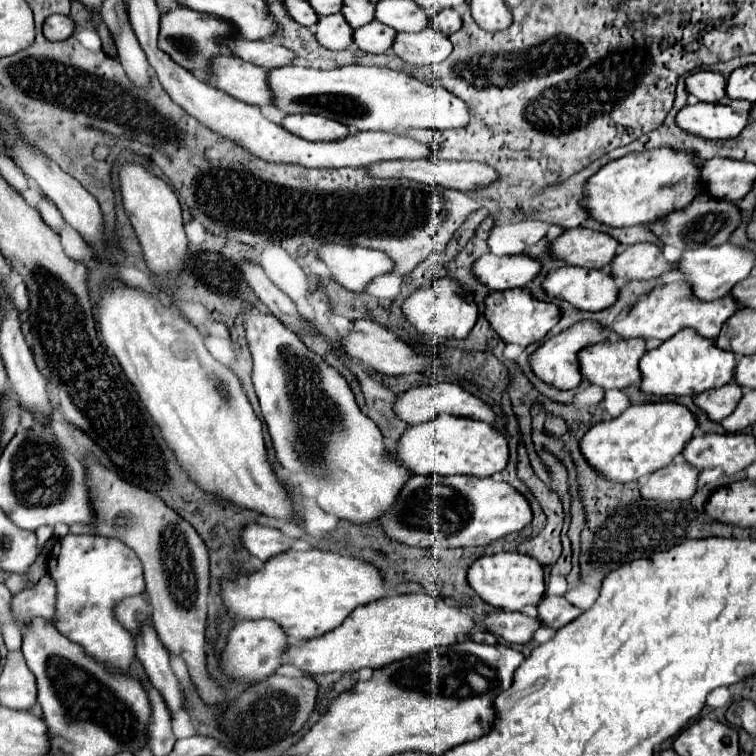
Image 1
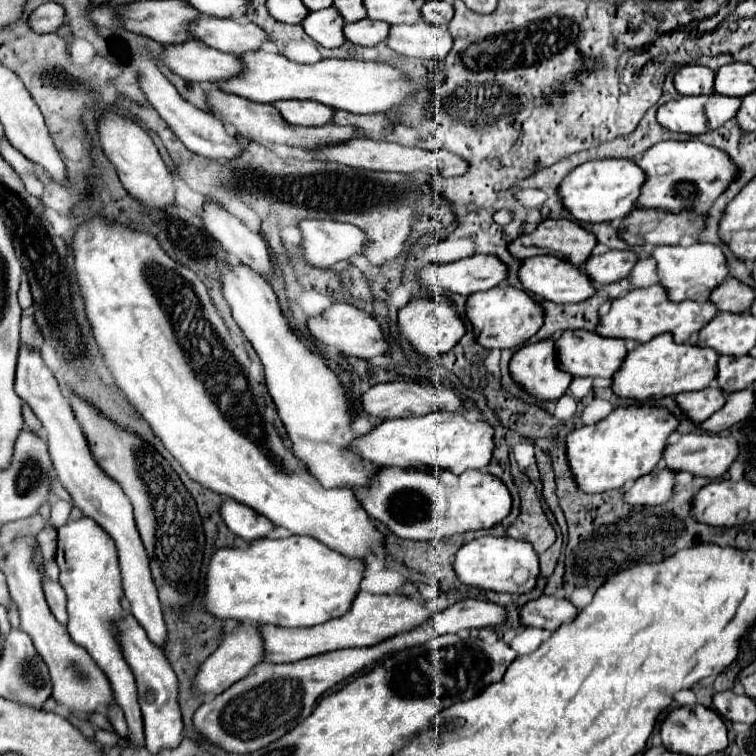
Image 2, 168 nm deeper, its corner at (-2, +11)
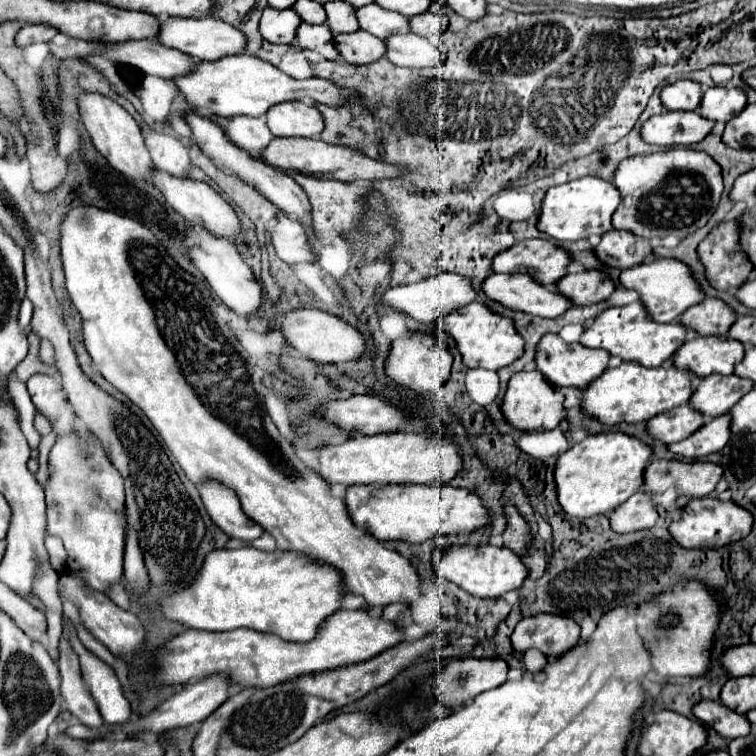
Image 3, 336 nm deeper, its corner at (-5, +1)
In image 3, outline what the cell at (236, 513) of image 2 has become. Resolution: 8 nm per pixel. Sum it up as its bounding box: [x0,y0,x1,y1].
[197,482,265,544]

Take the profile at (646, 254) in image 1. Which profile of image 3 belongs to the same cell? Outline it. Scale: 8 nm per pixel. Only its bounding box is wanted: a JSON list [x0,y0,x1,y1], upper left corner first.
[557,270,615,306]

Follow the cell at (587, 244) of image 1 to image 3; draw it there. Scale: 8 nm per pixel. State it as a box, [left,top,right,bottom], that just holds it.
[495,238,573,286]

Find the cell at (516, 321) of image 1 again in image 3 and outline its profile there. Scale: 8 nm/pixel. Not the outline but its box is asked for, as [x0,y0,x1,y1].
[439,302,525,370]

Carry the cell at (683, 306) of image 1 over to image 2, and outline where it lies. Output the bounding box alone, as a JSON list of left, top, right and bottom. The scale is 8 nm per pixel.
[596,284,716,344]

